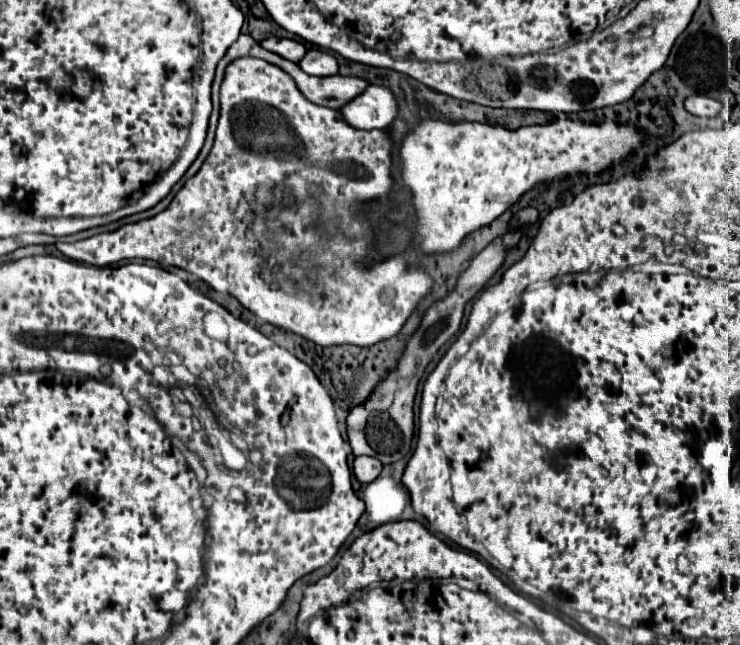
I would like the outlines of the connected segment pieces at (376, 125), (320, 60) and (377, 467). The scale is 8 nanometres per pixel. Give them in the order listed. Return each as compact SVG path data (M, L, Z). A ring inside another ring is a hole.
M370 85L354 103L340 109L346 123L358 129L386 129L398 117L398 101L384 85Z
M310 49L298 65L300 65L302 71L306 71L308 75L318 75L318 77L338 75L338 61L336 61L334 55L330 55L330 53L326 53L326 51ZM332 69L336 69L336 73L334 73Z
M356 457L354 459L354 475L360 483L372 483L382 471L382 463L374 457Z

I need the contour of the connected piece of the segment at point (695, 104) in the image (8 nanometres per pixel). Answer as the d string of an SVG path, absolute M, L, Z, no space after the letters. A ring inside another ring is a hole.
M692 95L684 101L684 105L692 115L698 115L698 117L716 117L722 109L722 103L706 95Z

